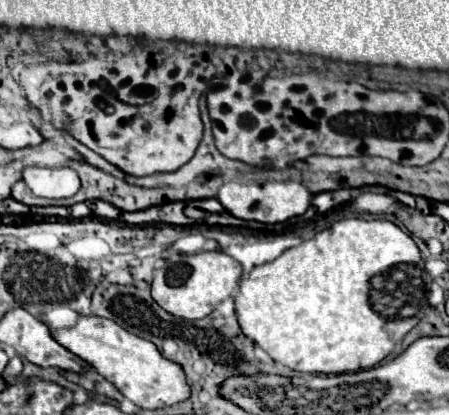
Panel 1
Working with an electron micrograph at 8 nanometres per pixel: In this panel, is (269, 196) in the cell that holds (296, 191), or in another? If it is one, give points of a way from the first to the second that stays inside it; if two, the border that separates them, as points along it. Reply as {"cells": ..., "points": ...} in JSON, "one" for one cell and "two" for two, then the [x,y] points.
{"cells":"one","points":[[282,192]]}

